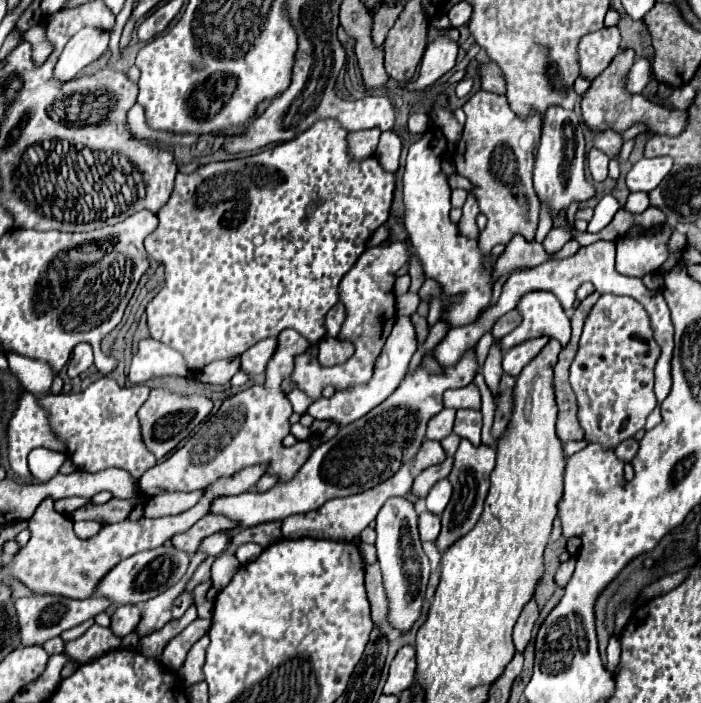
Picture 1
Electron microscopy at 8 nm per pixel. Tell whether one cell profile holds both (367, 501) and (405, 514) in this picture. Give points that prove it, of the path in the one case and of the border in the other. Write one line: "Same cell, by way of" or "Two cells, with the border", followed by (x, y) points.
Two cells, with the border (375, 520), (376, 516), (378, 515), (378, 512), (380, 511), (380, 508), (384, 506), (388, 498), (393, 498), (394, 496), (405, 497)

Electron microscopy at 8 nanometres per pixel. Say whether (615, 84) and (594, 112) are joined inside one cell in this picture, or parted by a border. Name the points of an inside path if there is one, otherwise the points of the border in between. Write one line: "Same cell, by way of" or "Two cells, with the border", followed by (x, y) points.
Same cell, by way of (605, 93)

